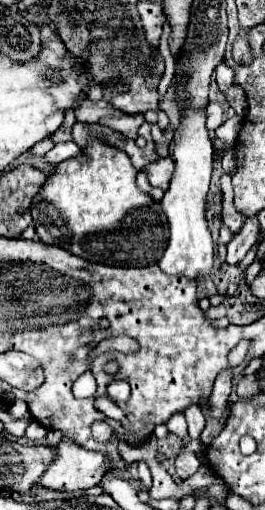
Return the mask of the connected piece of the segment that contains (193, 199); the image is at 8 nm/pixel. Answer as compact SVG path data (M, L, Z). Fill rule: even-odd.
M186 109L178 131L174 133L174 175L168 191L164 193L160 205L170 225L168 247L158 261L158 267L168 275L184 275L188 279L206 279L214 267L214 243L210 229L204 219L204 201L210 187L214 147L206 129L206 111Z

